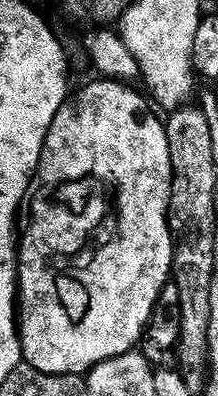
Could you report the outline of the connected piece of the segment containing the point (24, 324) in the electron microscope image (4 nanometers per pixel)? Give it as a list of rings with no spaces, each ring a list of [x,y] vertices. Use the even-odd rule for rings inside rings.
[[[102,78],[97,82],[101,83],[87,84],[78,95],[76,93],[70,94],[59,109],[59,113],[55,113],[55,121],[51,121],[49,136],[43,145],[41,160],[33,175],[33,185],[27,196],[29,224],[26,227],[24,224],[19,235],[17,278],[19,280],[21,353],[24,362],[45,374],[84,376],[103,361],[114,359],[134,350],[140,344],[141,336],[145,334],[145,327],[155,309],[159,293],[163,293],[163,289],[171,281],[173,273],[175,236],[169,227],[169,202],[173,188],[173,170],[171,169],[171,153],[167,145],[167,133],[162,116],[154,110],[150,100],[144,94],[141,96],[139,92],[129,88],[132,86],[107,78]]]

